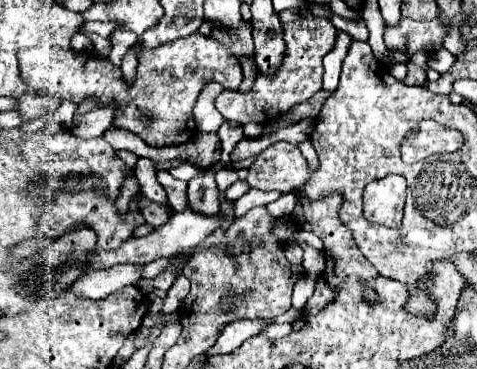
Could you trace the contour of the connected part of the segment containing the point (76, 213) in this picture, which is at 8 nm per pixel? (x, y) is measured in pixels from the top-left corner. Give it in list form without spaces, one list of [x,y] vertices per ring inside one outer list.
[[[58,190],[58,194],[54,194],[54,200],[46,204],[44,212],[38,218],[38,232],[54,240],[82,224],[90,226],[96,232],[98,248],[114,250],[132,236],[136,226],[144,224],[144,218],[138,210],[126,210],[124,214],[120,214],[116,204],[110,202],[110,198],[106,198],[106,194],[100,190],[80,190],[78,194],[68,194],[66,190]]]

